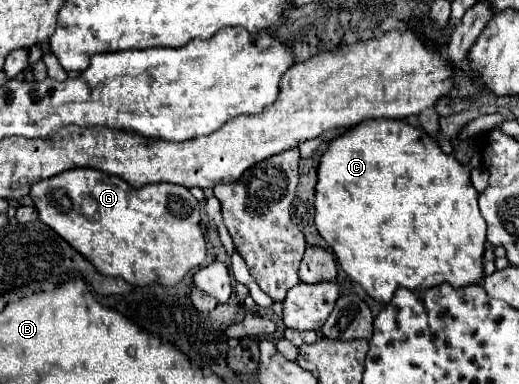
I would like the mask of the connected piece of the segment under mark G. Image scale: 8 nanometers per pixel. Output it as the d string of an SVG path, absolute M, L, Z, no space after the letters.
M71 169L71 171L65 171L61 175L55 175L55 177L49 177L45 181L39 181L31 187L31 199L37 207L37 213L39 213L39 219L53 227L53 231L57 231L77 253L81 253L87 261L93 263L93 267L103 273L103 275L111 275L111 277L123 277L127 283L131 285L149 285L149 283L159 283L159 285L165 285L165 287L173 287L177 285L193 267L199 267L203 261L205 261L205 237L203 237L203 231L201 231L201 217L199 217L199 201L189 193L189 189L181 187L181 185L169 185L169 183L149 183L145 187L139 187L139 189L129 189L129 185L125 181L121 181L119 177L111 177L107 173L101 173L97 169Z

